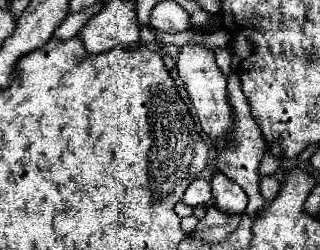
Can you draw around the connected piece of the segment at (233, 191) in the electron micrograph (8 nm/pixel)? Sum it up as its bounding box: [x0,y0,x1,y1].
[211,174,247,214]

